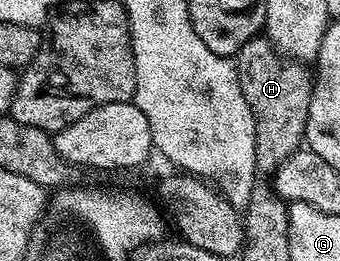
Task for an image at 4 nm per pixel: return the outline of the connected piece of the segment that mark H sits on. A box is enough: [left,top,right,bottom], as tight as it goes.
[236,36,314,176]

